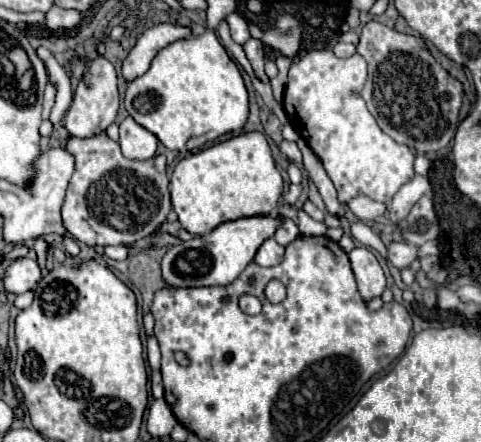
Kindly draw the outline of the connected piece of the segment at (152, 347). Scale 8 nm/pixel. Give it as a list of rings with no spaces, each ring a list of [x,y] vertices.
[[[148,336],[148,362],[152,368],[160,368],[160,346],[154,336]]]

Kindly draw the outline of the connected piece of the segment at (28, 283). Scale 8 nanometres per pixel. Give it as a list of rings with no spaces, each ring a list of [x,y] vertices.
[[[32,258],[14,260],[4,274],[4,288],[12,294],[22,294],[26,290],[34,290],[42,278],[42,270]]]

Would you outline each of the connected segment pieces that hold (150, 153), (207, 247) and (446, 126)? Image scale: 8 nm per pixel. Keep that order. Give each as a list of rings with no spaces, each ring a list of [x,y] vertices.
[[[130,116],[120,124],[120,146],[122,154],[130,160],[152,160],[156,156],[158,138],[136,124]]]
[[[260,214],[224,222],[206,236],[194,236],[192,240],[168,248],[166,256],[162,258],[162,276],[166,284],[176,288],[230,284],[254,260],[256,250],[262,246],[264,240],[274,236],[274,232],[282,222],[284,216],[260,216]]]
[[[370,20],[362,24],[360,42],[356,46],[356,52],[368,62],[368,80],[362,90],[362,98],[368,104],[370,114],[376,118],[378,126],[392,136],[396,142],[406,144],[408,148],[414,148],[416,152],[434,152],[454,138],[454,128],[458,126],[458,114],[462,106],[464,86],[458,78],[450,76],[432,56],[432,52],[426,48],[424,40],[420,36],[404,34],[394,28],[388,28],[376,20]]]

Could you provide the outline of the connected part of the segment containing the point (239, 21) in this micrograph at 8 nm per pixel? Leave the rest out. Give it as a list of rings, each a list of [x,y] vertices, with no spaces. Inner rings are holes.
[[[230,14],[226,16],[226,22],[230,26],[230,34],[232,34],[232,40],[238,42],[238,44],[244,44],[248,38],[250,38],[250,32],[246,28],[246,22],[240,14]]]

